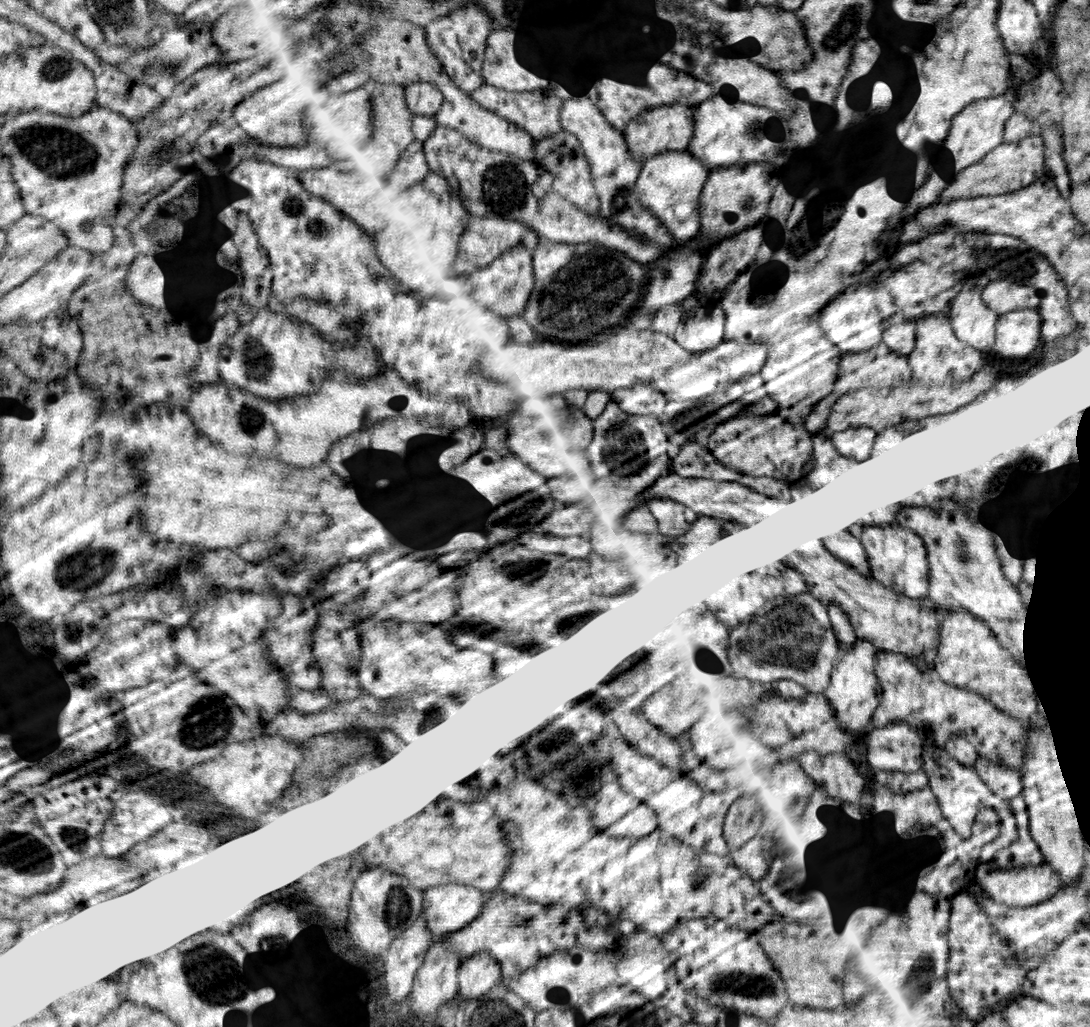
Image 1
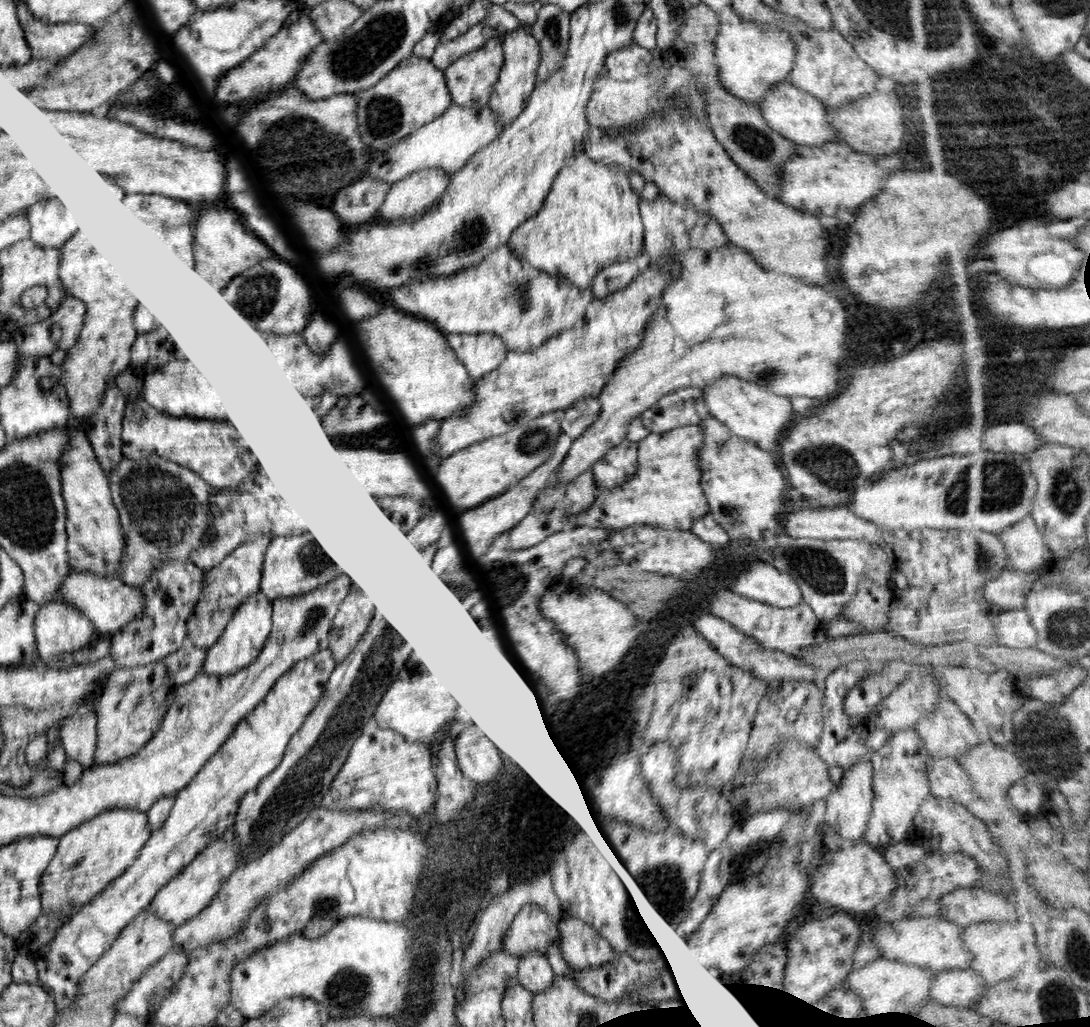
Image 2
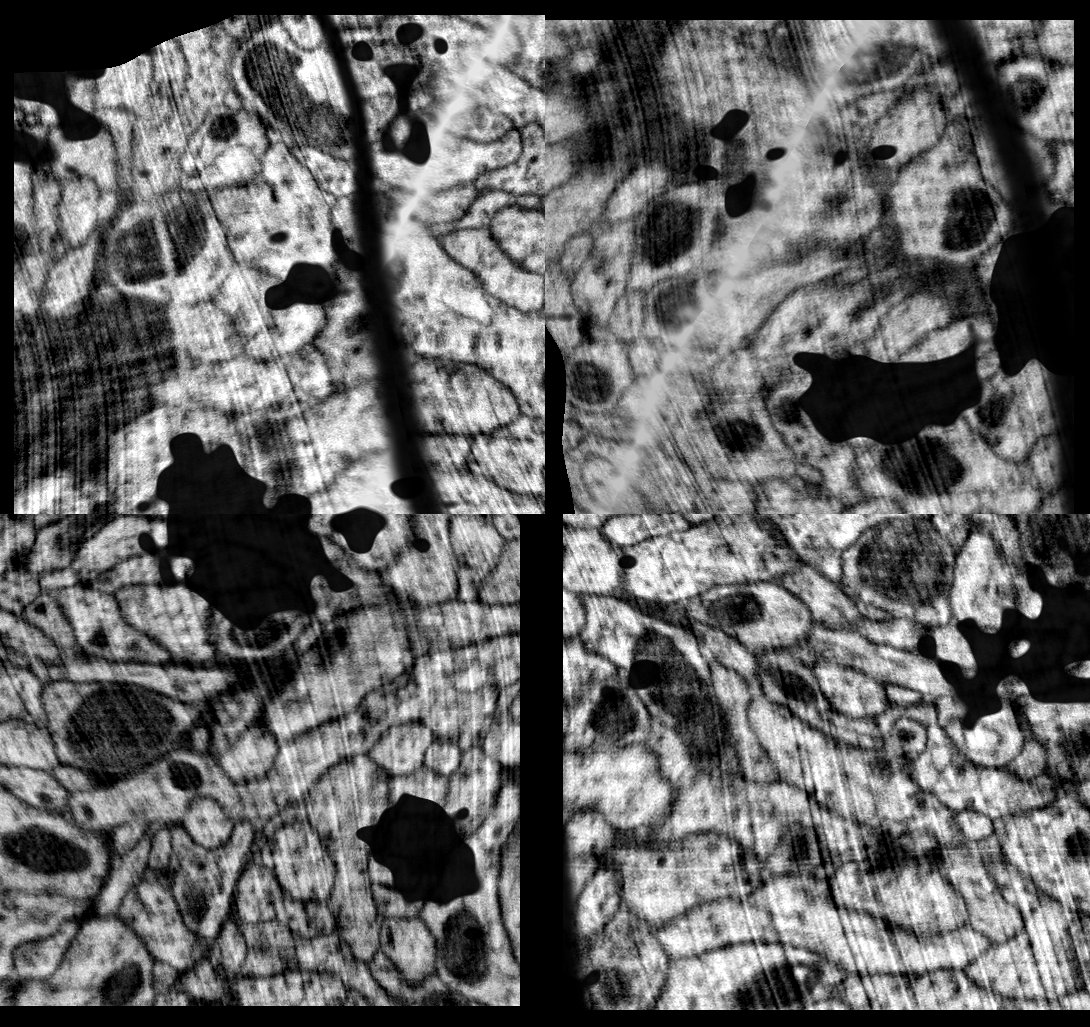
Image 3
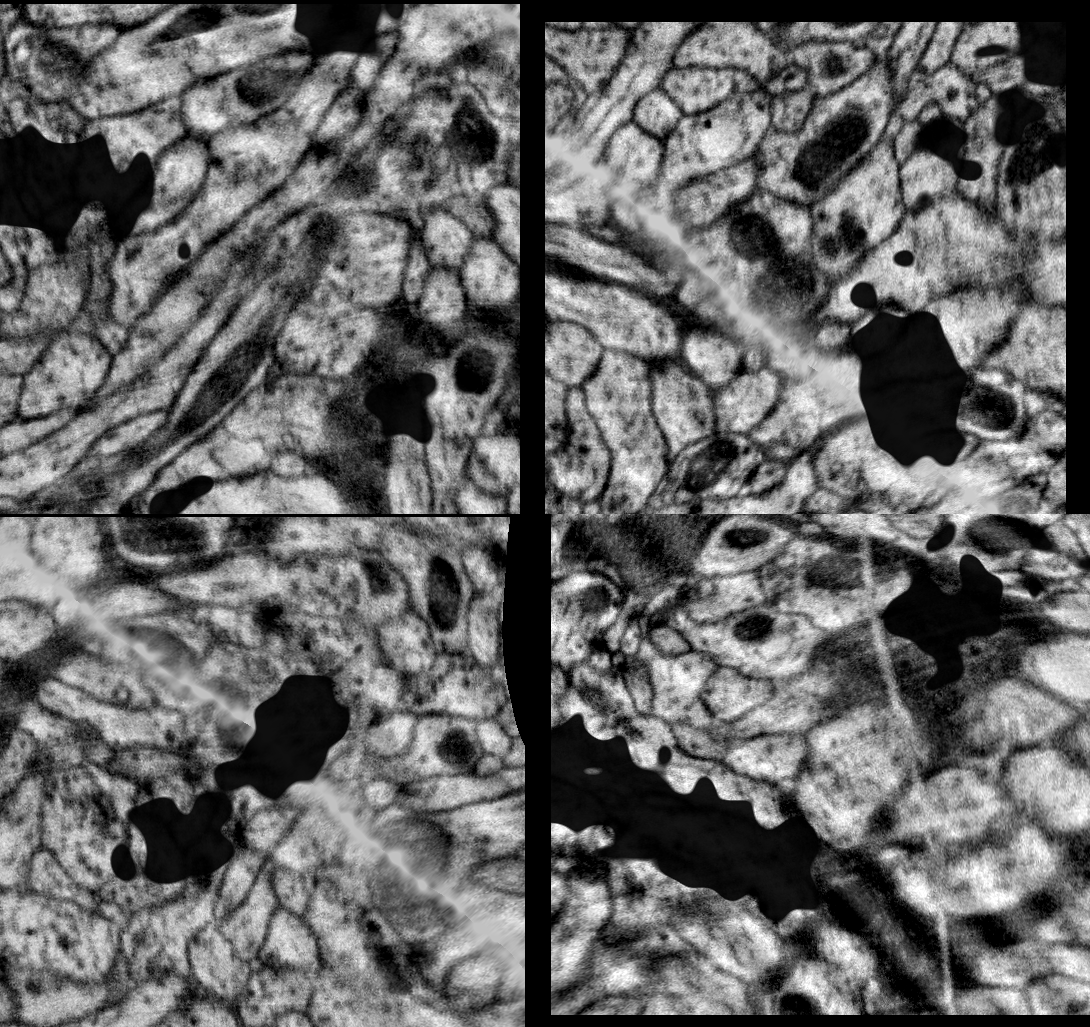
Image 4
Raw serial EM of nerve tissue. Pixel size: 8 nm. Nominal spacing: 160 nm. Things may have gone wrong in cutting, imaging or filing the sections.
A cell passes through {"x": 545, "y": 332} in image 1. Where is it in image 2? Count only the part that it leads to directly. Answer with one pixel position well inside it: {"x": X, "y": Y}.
{"x": 285, "y": 147}

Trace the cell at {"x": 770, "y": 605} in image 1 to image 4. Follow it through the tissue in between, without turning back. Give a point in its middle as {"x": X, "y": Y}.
{"x": 57, "y": 58}

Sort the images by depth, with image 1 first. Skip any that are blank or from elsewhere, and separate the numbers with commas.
1, 3, 2, 4

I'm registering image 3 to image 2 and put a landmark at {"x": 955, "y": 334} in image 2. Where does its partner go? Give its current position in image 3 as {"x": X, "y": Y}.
{"x": 731, "y": 35}

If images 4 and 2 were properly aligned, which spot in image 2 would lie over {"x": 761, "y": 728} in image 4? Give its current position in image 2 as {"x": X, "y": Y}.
{"x": 795, "y": 147}

